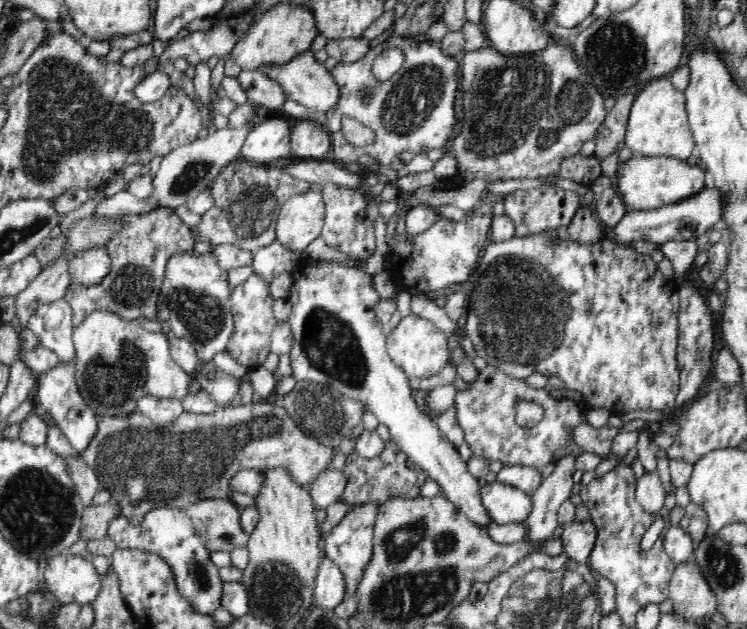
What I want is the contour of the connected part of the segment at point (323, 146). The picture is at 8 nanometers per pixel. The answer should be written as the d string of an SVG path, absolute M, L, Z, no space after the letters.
M302 120L290 130L290 147L294 158L323 160L331 157L332 140L318 122Z

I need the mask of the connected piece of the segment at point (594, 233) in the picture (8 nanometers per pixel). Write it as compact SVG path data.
M580 207L570 224L563 228L563 236L577 243L592 244L604 237L604 225L590 208Z

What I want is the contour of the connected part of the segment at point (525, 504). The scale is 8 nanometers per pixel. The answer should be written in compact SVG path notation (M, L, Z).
M493 481L481 487L483 508L494 524L524 523L532 510L532 497L516 487Z

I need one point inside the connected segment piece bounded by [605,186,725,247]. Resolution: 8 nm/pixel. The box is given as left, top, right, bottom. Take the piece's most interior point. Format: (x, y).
(687, 220)

